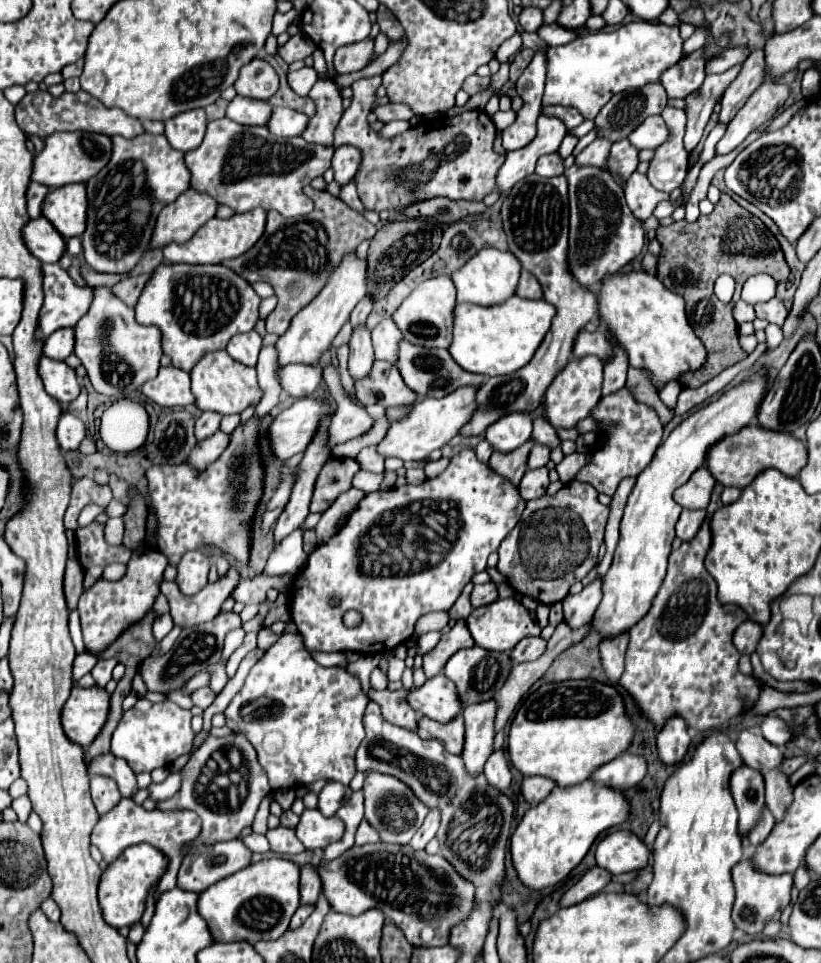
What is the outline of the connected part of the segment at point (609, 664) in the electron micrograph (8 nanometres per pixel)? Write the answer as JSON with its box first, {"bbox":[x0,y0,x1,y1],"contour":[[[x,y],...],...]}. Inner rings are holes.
{"bbox":[599,631,629,683],"contour":[[[627,631],[621,633],[621,635],[615,635],[615,637],[601,639],[601,645],[599,645],[601,661],[603,661],[603,669],[605,669],[611,683],[619,681],[619,677],[623,673],[623,661],[625,661],[627,643],[629,643]]]}

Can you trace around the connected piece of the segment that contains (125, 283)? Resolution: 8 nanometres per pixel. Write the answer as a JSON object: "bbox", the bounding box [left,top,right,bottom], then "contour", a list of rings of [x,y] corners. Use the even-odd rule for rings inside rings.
{"bbox":[113,275,151,307],"contour":[[[137,275],[137,277],[127,277],[127,279],[121,279],[115,287],[113,287],[113,293],[123,301],[127,303],[129,307],[135,307],[143,287],[147,285],[147,281],[151,279],[151,275]]]}

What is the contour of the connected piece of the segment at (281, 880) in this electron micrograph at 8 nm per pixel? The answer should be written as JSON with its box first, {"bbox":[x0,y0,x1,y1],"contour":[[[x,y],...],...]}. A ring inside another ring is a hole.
{"bbox":[197,857,299,945],"contour":[[[271,857],[213,883],[199,895],[197,911],[207,921],[213,943],[247,941],[255,945],[257,941],[279,939],[287,931],[297,911],[297,887],[299,867],[293,861]]]}

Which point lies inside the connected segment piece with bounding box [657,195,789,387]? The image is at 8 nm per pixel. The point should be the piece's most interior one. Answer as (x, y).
(730, 240)

